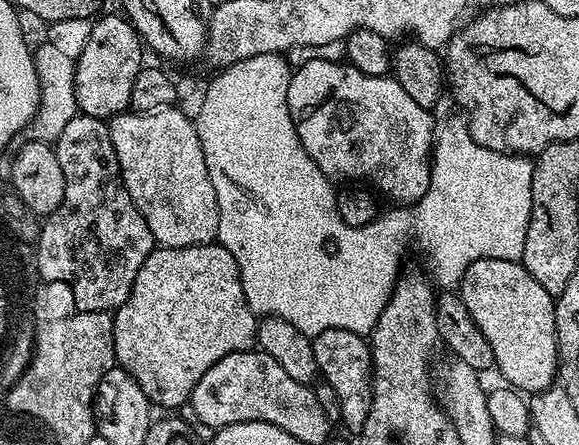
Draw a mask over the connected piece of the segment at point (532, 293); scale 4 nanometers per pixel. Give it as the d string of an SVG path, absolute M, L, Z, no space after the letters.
M476 259L476 263L472 263L468 267L468 271L464 271L460 286L460 296L464 307L468 311L468 315L472 315L472 319L476 323L476 327L480 327L484 339L488 339L488 347L492 347L492 355L494 356L494 369L497 372L502 372L501 380L505 384L526 395L539 393L542 389L548 389L555 384L558 377L558 336L556 335L556 315L554 314L555 298L550 297L548 291L544 291L544 287L540 287L540 283L536 283L536 279L532 279L532 275L528 275L528 271L522 264L518 261L509 261L508 259Z

